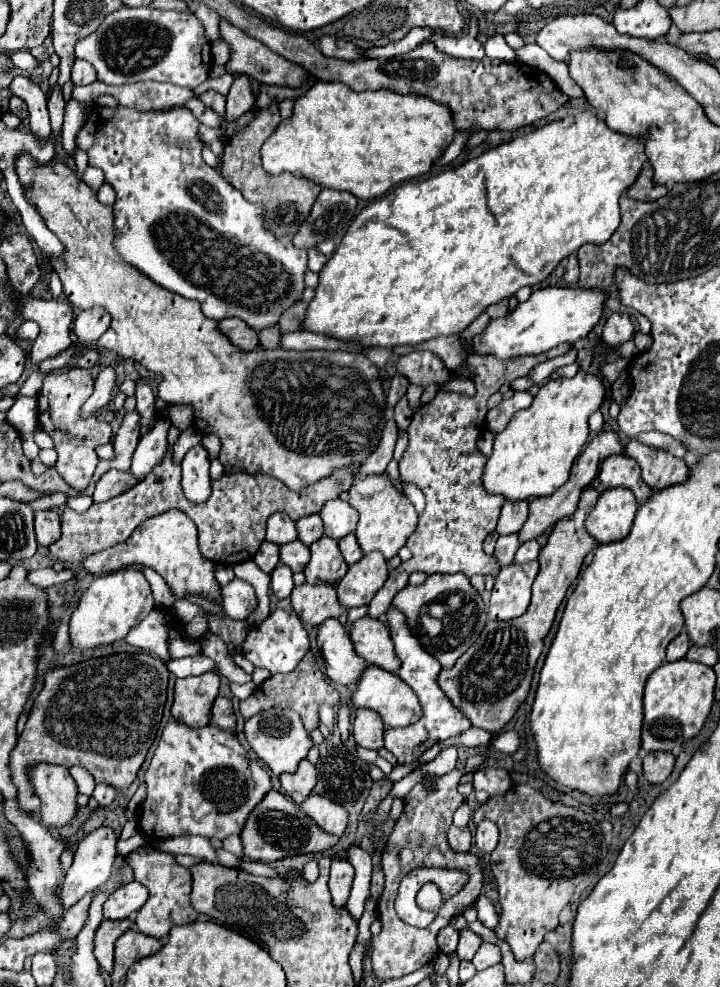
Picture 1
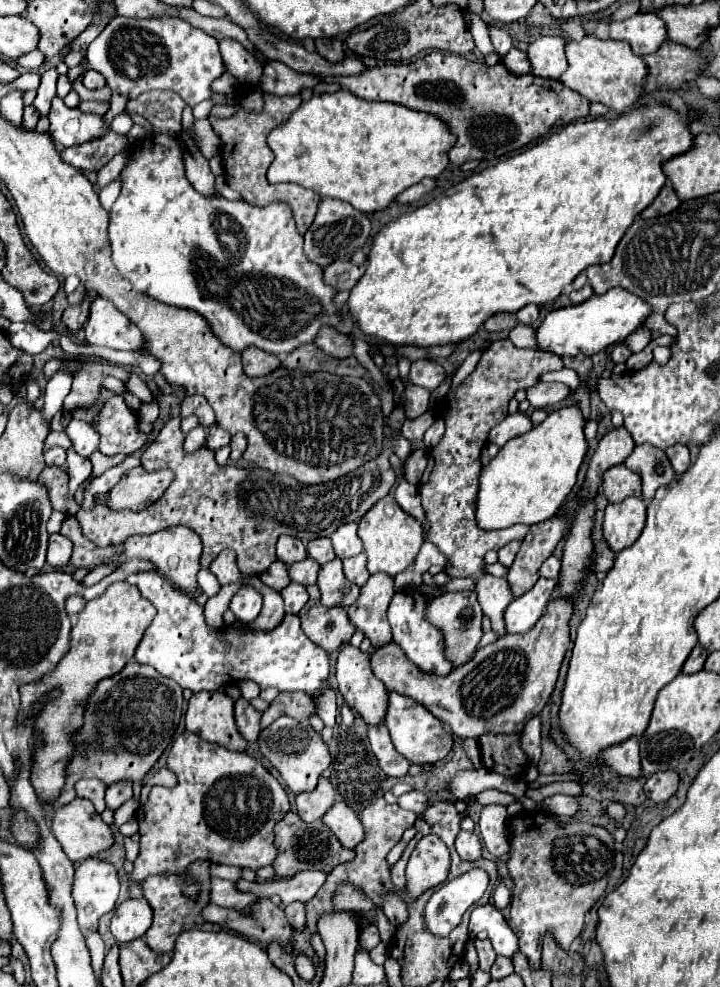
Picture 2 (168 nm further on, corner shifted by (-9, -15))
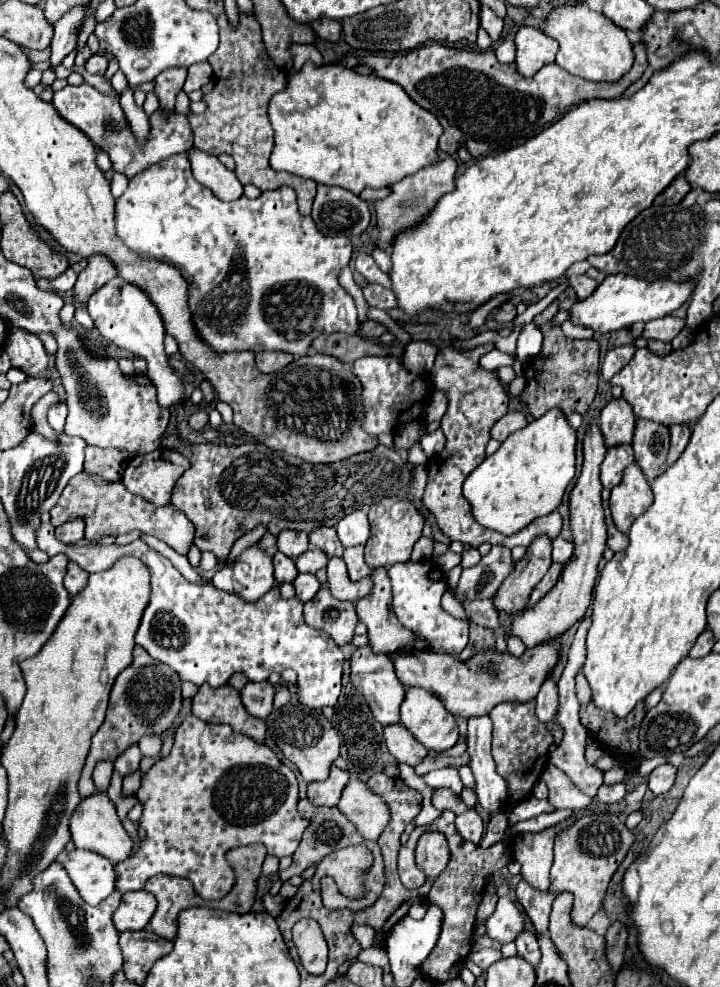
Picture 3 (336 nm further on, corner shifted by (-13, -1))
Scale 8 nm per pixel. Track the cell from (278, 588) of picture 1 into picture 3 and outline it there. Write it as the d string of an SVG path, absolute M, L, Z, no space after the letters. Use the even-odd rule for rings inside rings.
M299 573L293 585L295 585L297 597L299 597L301 601L305 601L305 603L311 601L311 599L315 597L315 593L321 589L321 583L319 583L317 577L311 575L311 573Z

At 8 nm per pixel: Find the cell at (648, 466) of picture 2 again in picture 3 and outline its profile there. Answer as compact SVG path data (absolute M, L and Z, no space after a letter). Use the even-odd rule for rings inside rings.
M637 419L631 445L635 451L635 461L651 483L665 469L665 459L669 451L669 429L649 419Z

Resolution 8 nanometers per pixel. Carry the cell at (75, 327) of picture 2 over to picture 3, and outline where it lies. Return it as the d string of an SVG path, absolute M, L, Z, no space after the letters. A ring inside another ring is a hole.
M91 255L89 265L77 275L75 301L87 303L87 297L91 297L91 293L95 293L95 289L103 287L115 275L117 275L117 269L111 263L111 259L107 259L105 255Z

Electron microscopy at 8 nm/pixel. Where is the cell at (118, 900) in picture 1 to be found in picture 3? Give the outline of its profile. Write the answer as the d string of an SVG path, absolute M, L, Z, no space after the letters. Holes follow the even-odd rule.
M131 891L121 899L119 909L113 913L113 923L117 931L137 931L145 929L149 919L157 909L157 899L147 891Z

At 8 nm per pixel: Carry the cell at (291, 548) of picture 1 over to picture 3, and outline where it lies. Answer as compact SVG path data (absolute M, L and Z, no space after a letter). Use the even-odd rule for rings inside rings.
M309 547L297 561L295 561L299 573L317 573L327 565L327 555L315 547Z

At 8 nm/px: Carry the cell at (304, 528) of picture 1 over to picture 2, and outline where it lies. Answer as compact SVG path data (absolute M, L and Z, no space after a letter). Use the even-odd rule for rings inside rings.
M319 537L307 543L307 553L311 559L315 559L319 565L331 561L335 557L335 551L331 547L331 539L329 537Z

